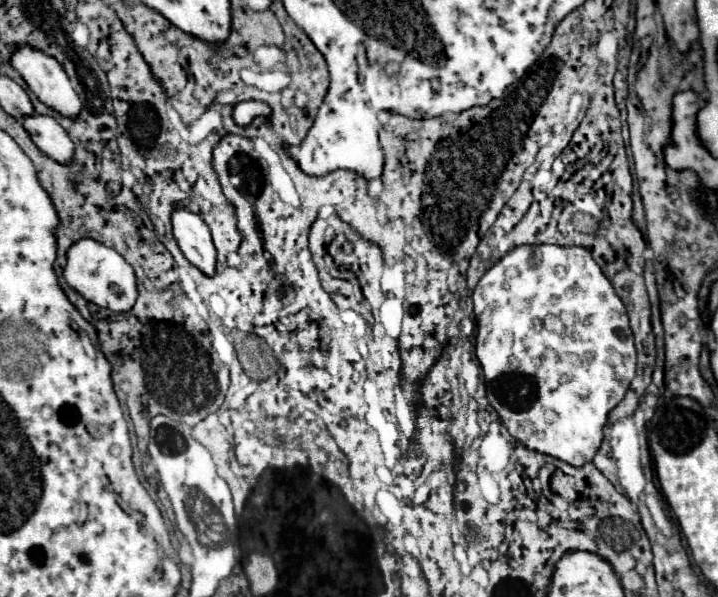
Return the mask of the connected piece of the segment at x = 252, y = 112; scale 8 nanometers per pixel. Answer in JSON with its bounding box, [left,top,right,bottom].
[233,101,269,127]

